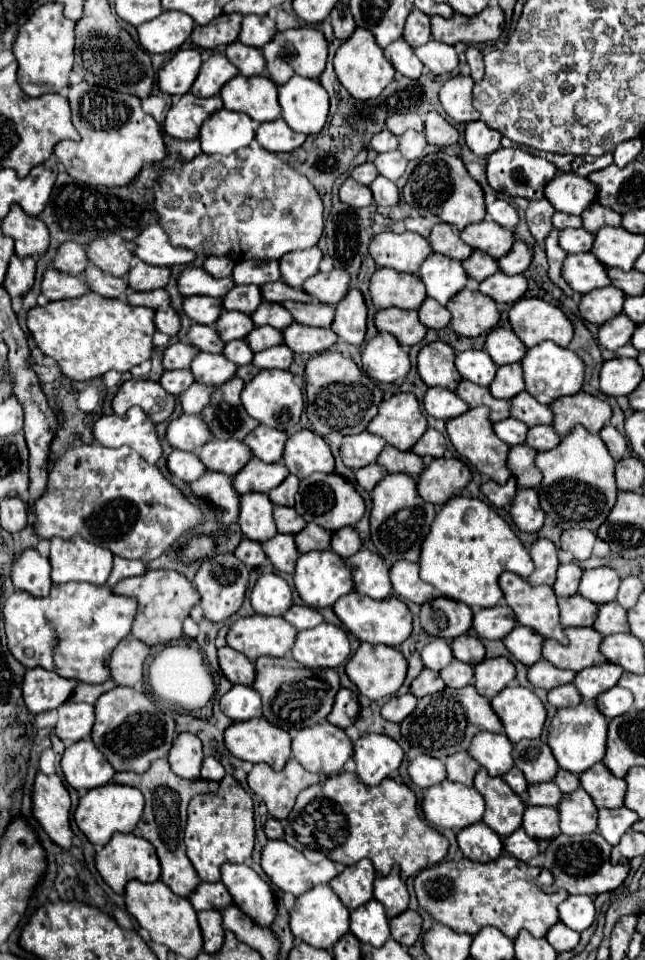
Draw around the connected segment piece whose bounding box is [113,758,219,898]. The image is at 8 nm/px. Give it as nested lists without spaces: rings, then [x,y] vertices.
[[[167,758],[155,760],[151,764],[151,768],[147,772],[143,772],[143,774],[115,772],[113,782],[129,784],[129,786],[135,786],[135,788],[139,788],[143,792],[143,796],[145,796],[145,816],[135,826],[133,834],[149,840],[155,846],[159,862],[161,862],[161,880],[175,894],[187,898],[193,892],[195,884],[201,882],[195,868],[193,868],[193,864],[189,862],[189,858],[185,854],[185,844],[183,844],[183,828],[185,828],[185,820],[187,820],[187,806],[189,806],[193,796],[197,796],[201,792],[215,792],[219,788],[219,784],[203,780],[203,778],[199,778],[199,780],[179,778],[177,774],[171,772]]]

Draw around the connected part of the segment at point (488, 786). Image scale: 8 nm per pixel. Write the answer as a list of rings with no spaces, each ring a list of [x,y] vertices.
[[[485,768],[475,774],[473,788],[485,798],[485,814],[483,822],[495,830],[501,838],[513,834],[521,828],[521,816],[525,810],[525,802],[521,796],[511,792],[501,778],[491,778]]]

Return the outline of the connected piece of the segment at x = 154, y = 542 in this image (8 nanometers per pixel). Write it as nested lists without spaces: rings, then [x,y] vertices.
[[[89,444],[79,448],[69,448],[51,468],[47,490],[33,504],[27,504],[27,516],[33,518],[29,524],[35,536],[51,540],[51,538],[71,538],[81,536],[87,542],[95,542],[115,556],[129,560],[155,560],[163,552],[171,550],[175,544],[183,540],[185,534],[193,532],[197,524],[201,524],[201,510],[193,506],[161,472],[157,466],[147,464],[127,446],[107,448],[101,444]]]

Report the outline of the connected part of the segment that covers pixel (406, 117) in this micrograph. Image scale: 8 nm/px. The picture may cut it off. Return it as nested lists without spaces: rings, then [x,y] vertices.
[[[407,112],[401,114],[395,114],[395,116],[389,116],[387,118],[387,130],[393,132],[395,136],[401,136],[405,130],[417,130],[417,132],[423,132],[423,120],[421,116],[416,112]]]

